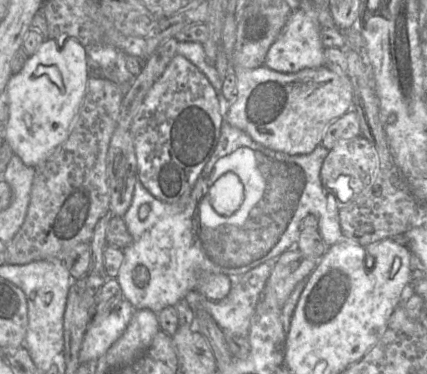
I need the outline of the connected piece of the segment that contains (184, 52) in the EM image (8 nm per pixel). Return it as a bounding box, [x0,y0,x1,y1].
[176,42,230,122]

